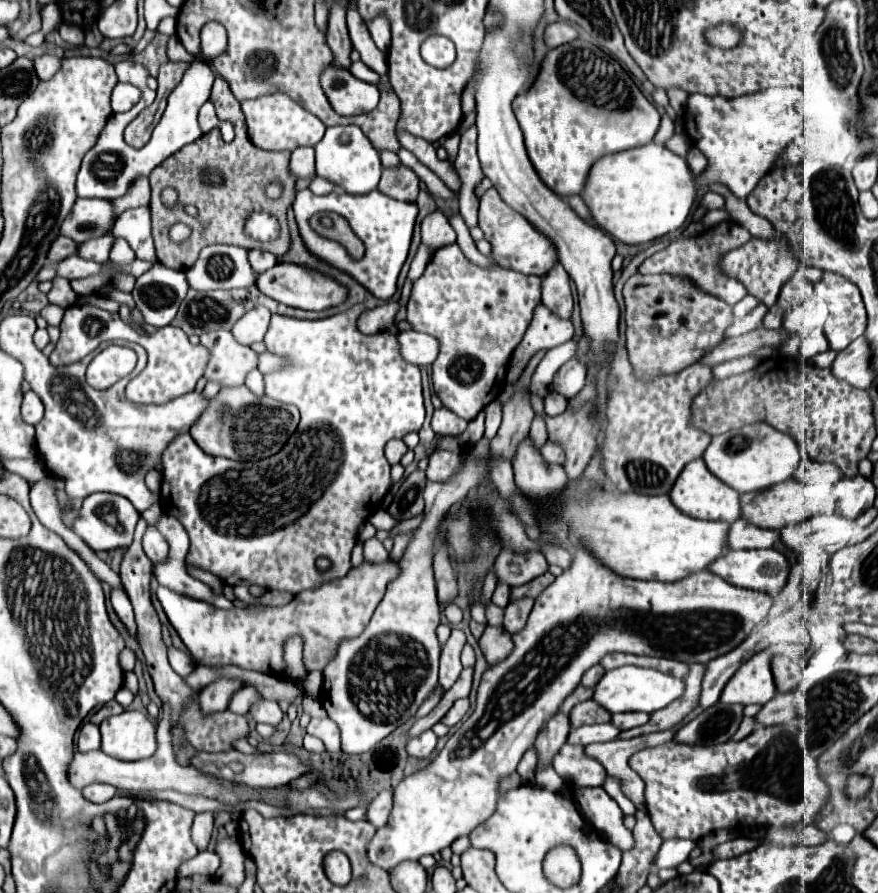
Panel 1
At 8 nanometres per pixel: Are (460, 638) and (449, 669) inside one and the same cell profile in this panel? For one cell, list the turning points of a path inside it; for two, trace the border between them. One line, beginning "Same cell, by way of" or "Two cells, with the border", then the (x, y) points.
Same cell, by way of (454, 654)

